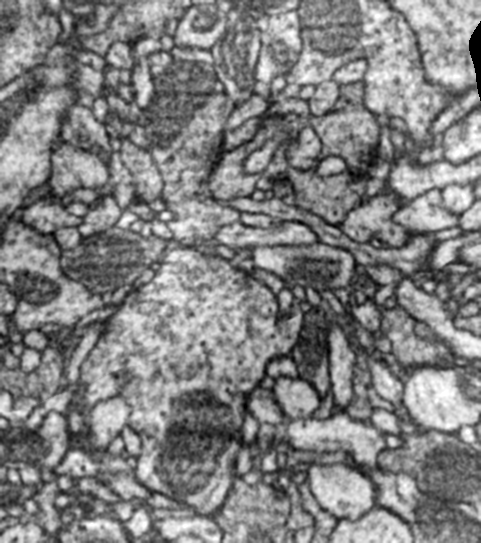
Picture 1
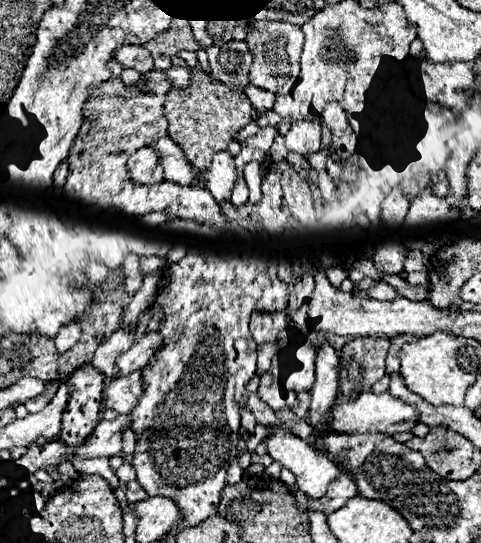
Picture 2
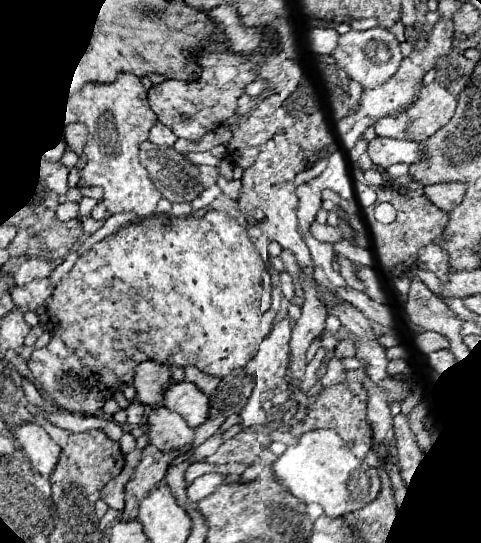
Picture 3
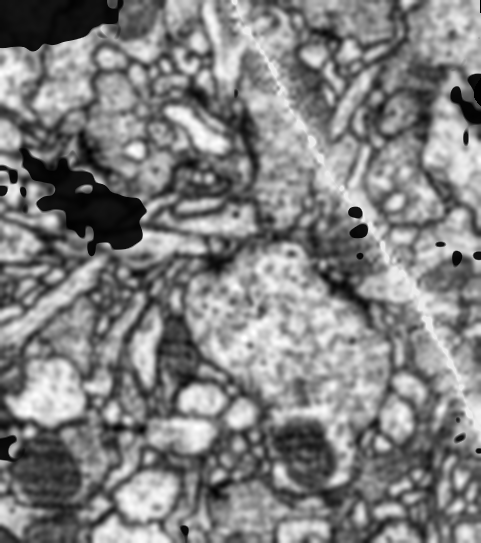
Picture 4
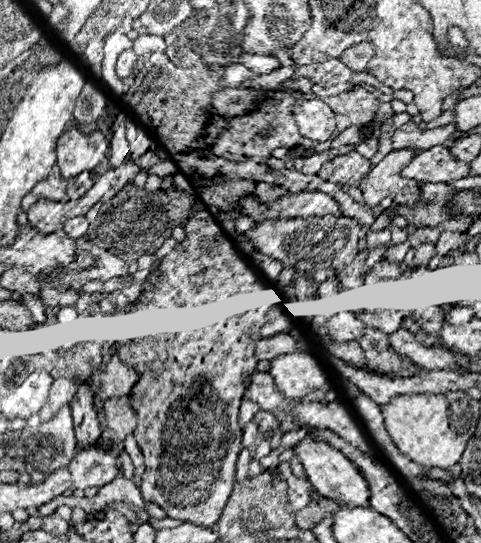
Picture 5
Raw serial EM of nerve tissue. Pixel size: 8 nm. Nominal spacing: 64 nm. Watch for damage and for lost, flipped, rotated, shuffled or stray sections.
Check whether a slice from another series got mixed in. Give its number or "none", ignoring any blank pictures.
none

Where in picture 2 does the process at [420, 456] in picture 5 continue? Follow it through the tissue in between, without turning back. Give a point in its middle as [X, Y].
[439, 368]

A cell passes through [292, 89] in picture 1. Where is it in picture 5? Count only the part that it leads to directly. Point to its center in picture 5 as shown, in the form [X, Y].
[266, 82]

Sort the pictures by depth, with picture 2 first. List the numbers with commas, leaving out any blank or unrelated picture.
2, 5, 1, 4, 3

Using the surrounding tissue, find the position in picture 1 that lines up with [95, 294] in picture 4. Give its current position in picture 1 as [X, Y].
[388, 303]

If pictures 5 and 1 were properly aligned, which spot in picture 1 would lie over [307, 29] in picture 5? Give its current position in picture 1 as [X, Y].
[299, 55]

